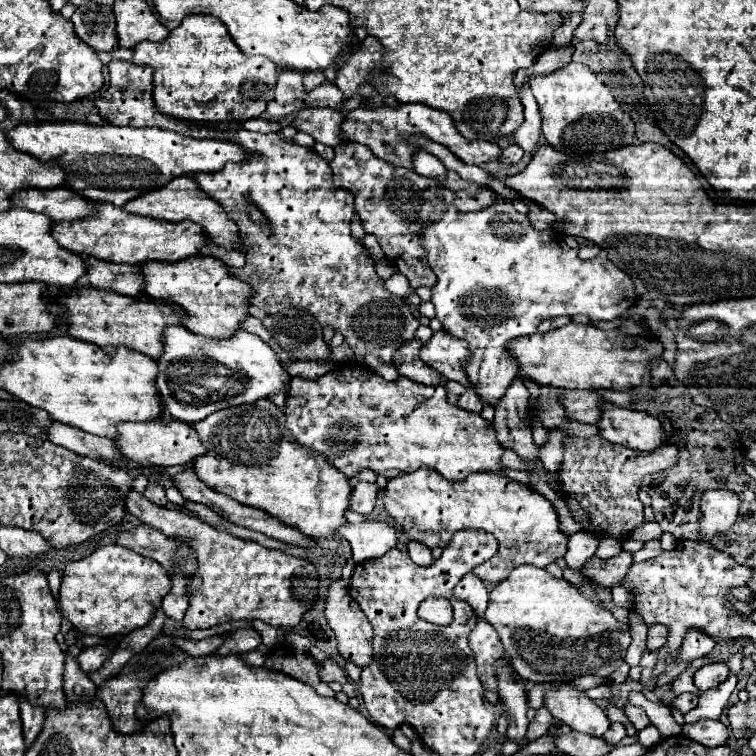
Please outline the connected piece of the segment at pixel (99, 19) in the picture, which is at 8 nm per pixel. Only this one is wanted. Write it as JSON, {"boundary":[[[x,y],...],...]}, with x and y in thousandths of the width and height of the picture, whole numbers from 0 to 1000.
{"boundary":[[[116,3],[114,8],[103,8],[93,26],[103,50],[124,66],[148,69],[156,63],[153,26],[146,8],[130,8],[127,3]]]}

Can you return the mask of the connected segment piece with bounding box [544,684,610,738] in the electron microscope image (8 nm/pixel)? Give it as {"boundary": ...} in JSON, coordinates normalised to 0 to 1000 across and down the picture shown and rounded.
{"boundary":[[[743,905],[741,910],[725,913],[720,918],[720,934],[728,944],[743,955],[749,955],[757,966],[778,971],[778,974],[799,974],[807,952],[802,942],[778,923],[770,913]]]}

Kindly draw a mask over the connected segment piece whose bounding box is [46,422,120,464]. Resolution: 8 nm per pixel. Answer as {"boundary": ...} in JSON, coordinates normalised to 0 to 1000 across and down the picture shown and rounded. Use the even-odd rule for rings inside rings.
{"boundary":[[[69,558],[61,566],[61,577],[66,585],[85,590],[106,603],[116,603],[124,608],[135,608],[140,614],[151,614],[153,606],[159,606],[151,585],[146,579],[124,577],[111,569],[103,569],[101,563],[87,563],[82,558]]]}

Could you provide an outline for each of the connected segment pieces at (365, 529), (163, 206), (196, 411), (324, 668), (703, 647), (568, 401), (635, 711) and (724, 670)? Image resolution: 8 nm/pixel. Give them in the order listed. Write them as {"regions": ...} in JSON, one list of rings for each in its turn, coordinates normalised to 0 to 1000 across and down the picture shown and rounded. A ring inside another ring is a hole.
{"regions":[[[[511,690],[452,693],[452,696],[447,696],[444,706],[463,717],[471,743],[503,738],[516,725],[521,725],[526,717],[526,701],[513,696]]],[[[251,233],[230,235],[220,246],[198,251],[196,257],[185,257],[177,265],[167,267],[161,278],[172,280],[172,283],[183,283],[183,286],[198,286],[198,288],[206,288],[206,291],[220,291],[220,294],[243,294],[243,291],[259,294],[259,296],[267,299],[267,307],[278,317],[283,317],[286,323],[299,325],[299,328],[310,328],[312,315],[315,315],[315,302],[302,288],[296,275],[286,265],[280,265],[272,254],[267,254],[265,246]]],[[[220,429],[217,466],[214,466],[214,474],[209,474],[206,479],[209,479],[209,500],[206,500],[209,519],[225,550],[235,553],[238,558],[262,558],[299,537],[339,532],[341,526],[352,526],[362,516],[381,516],[381,508],[384,508],[384,497],[373,487],[365,466],[339,442],[331,442],[325,437],[315,437],[310,447],[280,450],[280,447],[267,447],[262,442],[251,442],[243,431]]],[[[439,870],[423,876],[423,878],[421,878],[421,886],[423,886],[423,899],[426,899],[426,902],[439,902],[439,899],[444,899],[444,902],[455,905],[455,902],[460,899],[460,897],[458,897],[458,889],[455,889]]],[[[910,833],[907,844],[902,849],[899,865],[897,865],[897,876],[913,878],[915,873],[921,873],[926,868],[939,865],[947,852],[950,849],[944,849],[944,844],[939,844],[937,839],[929,839],[929,833]]],[[[743,516],[743,540],[754,556],[786,561],[794,553],[791,534],[796,526],[780,516]]],[[[828,929],[828,931],[823,934],[823,939],[825,939],[825,944],[831,947],[831,952],[841,960],[841,966],[849,966],[849,963],[854,963],[854,960],[860,958],[854,942],[852,942],[849,937],[844,937],[844,934],[836,934],[833,929]]],[[[939,878],[939,881],[931,881],[931,884],[923,886],[923,910],[929,915],[931,913],[939,913],[939,910],[947,910],[963,894],[966,894],[966,884],[960,878]]]]}

